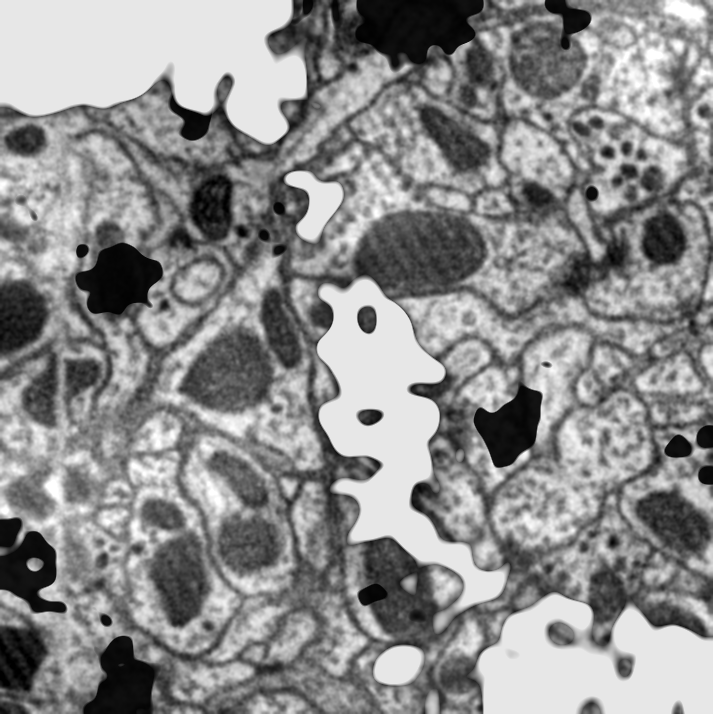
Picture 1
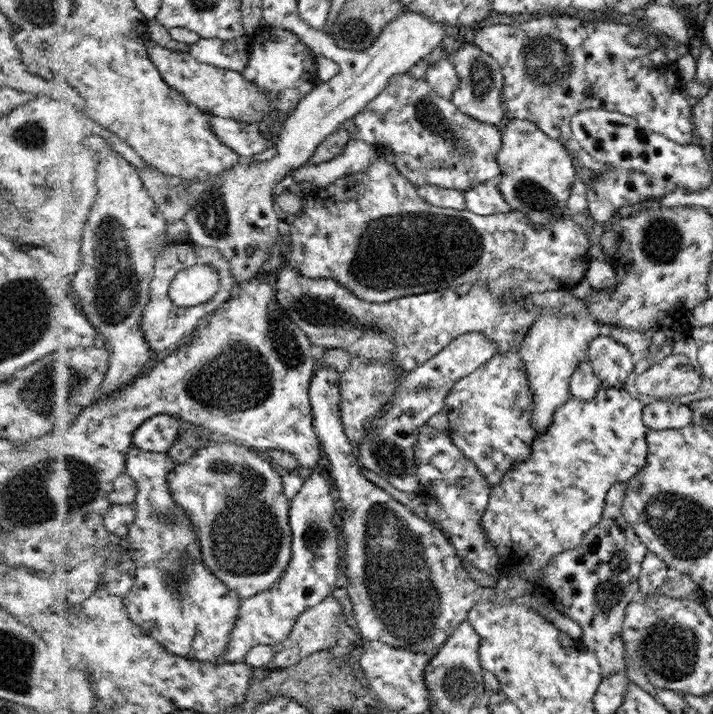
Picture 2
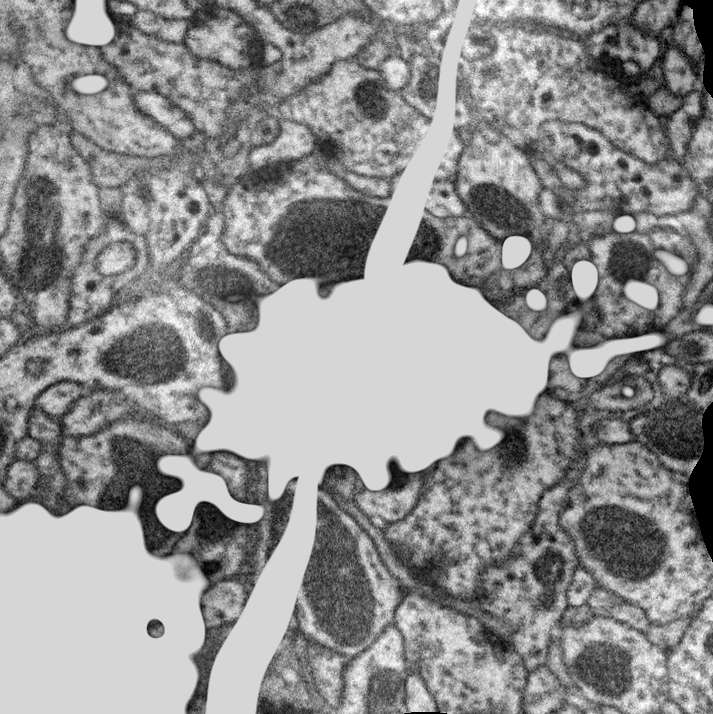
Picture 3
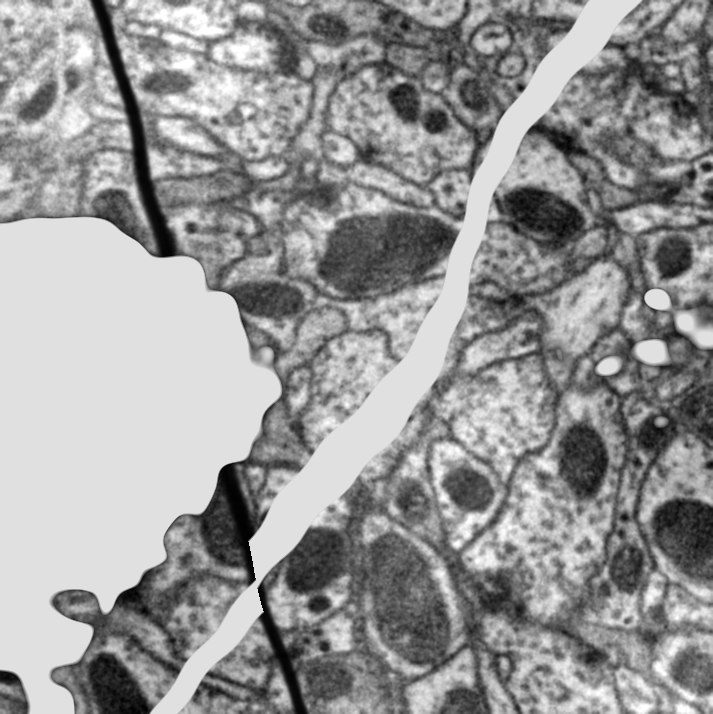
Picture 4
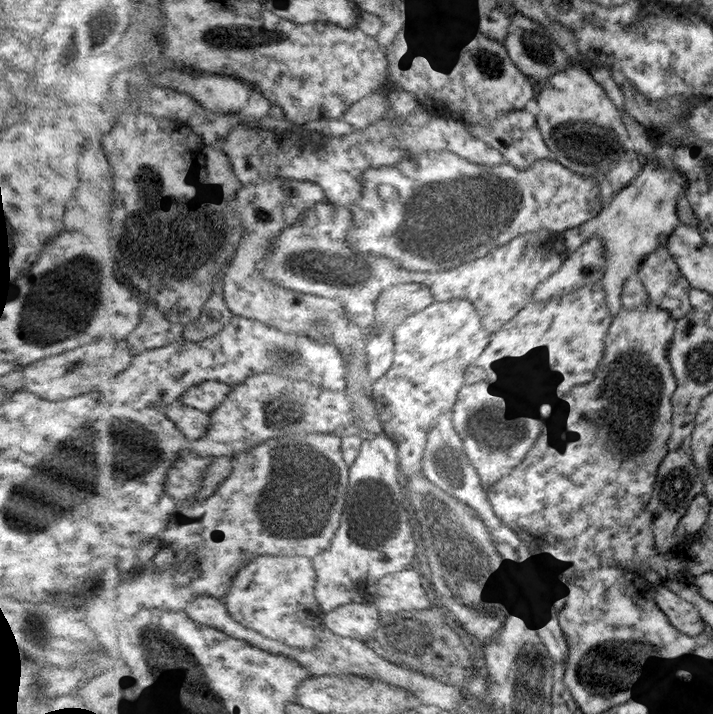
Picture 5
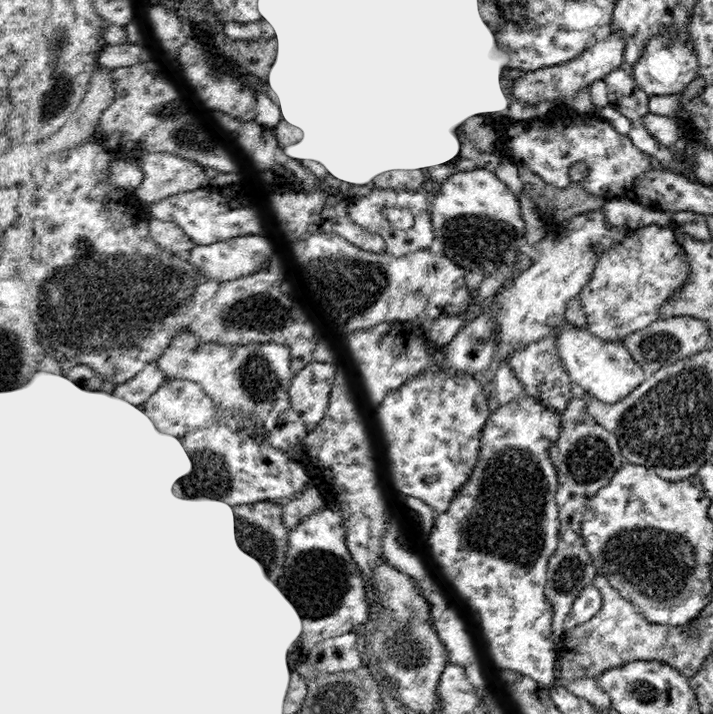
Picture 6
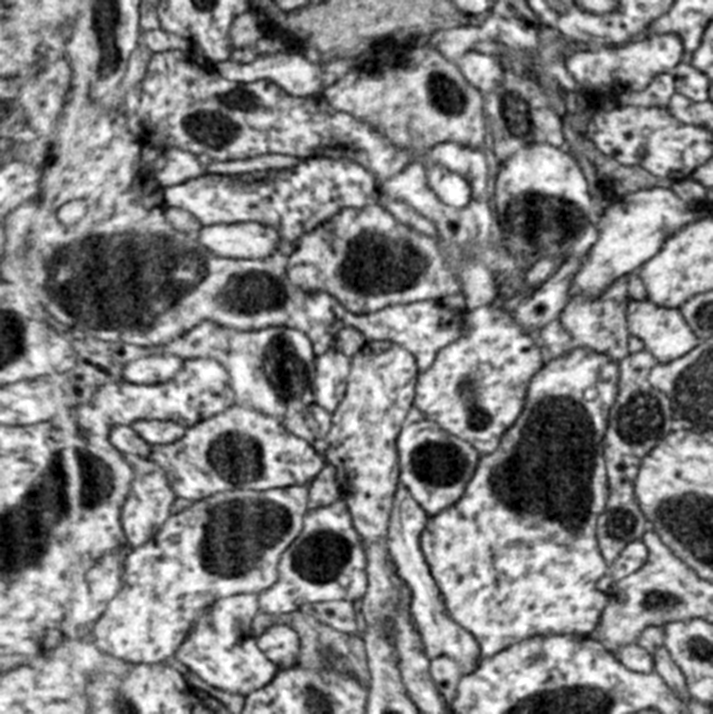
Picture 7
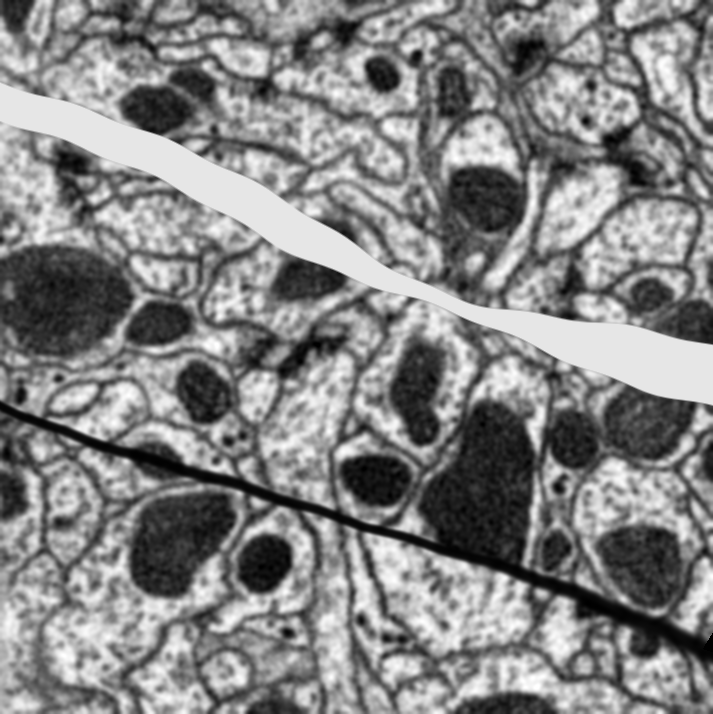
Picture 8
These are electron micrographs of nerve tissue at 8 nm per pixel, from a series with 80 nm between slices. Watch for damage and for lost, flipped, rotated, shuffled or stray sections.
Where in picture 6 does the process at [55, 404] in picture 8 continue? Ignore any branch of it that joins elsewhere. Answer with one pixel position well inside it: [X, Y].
[142, 389]

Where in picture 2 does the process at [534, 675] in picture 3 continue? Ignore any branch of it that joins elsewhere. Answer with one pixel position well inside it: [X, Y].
[610, 695]

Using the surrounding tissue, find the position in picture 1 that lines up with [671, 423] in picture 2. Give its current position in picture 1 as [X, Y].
[671, 423]

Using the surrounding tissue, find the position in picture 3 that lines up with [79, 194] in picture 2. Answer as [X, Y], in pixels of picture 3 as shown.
[12, 158]

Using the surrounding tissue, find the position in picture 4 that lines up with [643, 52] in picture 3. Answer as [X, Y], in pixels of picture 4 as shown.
[687, 49]

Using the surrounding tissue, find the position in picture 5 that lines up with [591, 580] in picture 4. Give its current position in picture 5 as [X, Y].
[637, 509]

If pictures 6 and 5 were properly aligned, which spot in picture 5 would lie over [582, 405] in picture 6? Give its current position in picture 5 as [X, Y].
[700, 308]

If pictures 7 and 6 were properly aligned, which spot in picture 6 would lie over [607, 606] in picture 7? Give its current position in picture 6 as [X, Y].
[555, 655]

